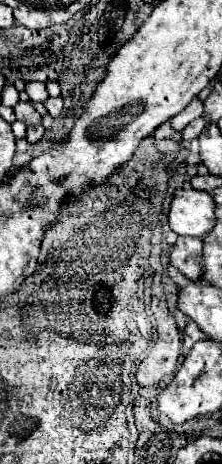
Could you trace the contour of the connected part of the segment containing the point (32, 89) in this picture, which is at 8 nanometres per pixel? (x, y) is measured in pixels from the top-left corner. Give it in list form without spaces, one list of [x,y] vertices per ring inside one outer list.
[[[27,82],[27,88],[25,88],[25,92],[29,94],[29,98],[31,98],[31,102],[45,102],[47,100],[47,88],[45,88],[45,84],[43,82]]]

